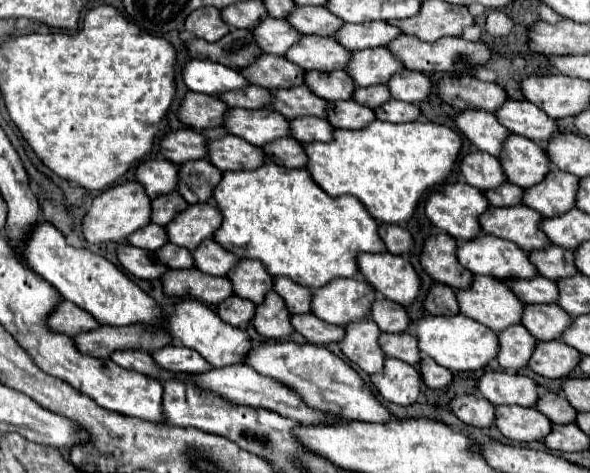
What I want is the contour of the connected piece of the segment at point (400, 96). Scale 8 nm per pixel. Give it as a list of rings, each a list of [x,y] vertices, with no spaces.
[[[401,70],[389,80],[387,86],[395,100],[415,102],[415,104],[425,102],[433,92],[433,82],[429,80],[429,76],[425,76],[423,72],[415,72],[415,70],[413,72]]]

